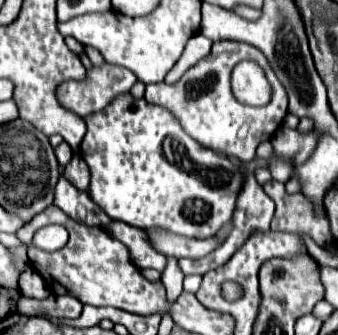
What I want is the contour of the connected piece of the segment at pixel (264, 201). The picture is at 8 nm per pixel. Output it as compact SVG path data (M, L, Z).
M245 175L245 181L241 185L241 193L237 197L237 205L233 211L233 229L229 231L227 239L213 251L213 255L205 255L205 259L179 259L179 269L183 271L183 275L205 275L207 271L221 267L223 263L229 261L229 257L233 255L233 251L237 251L237 247L241 247L241 243L245 243L245 239L253 233L253 231L267 231L269 223L273 219L273 211L275 211L275 203L273 199L269 199L265 195L265 191L261 189L261 185L255 181L253 175Z

